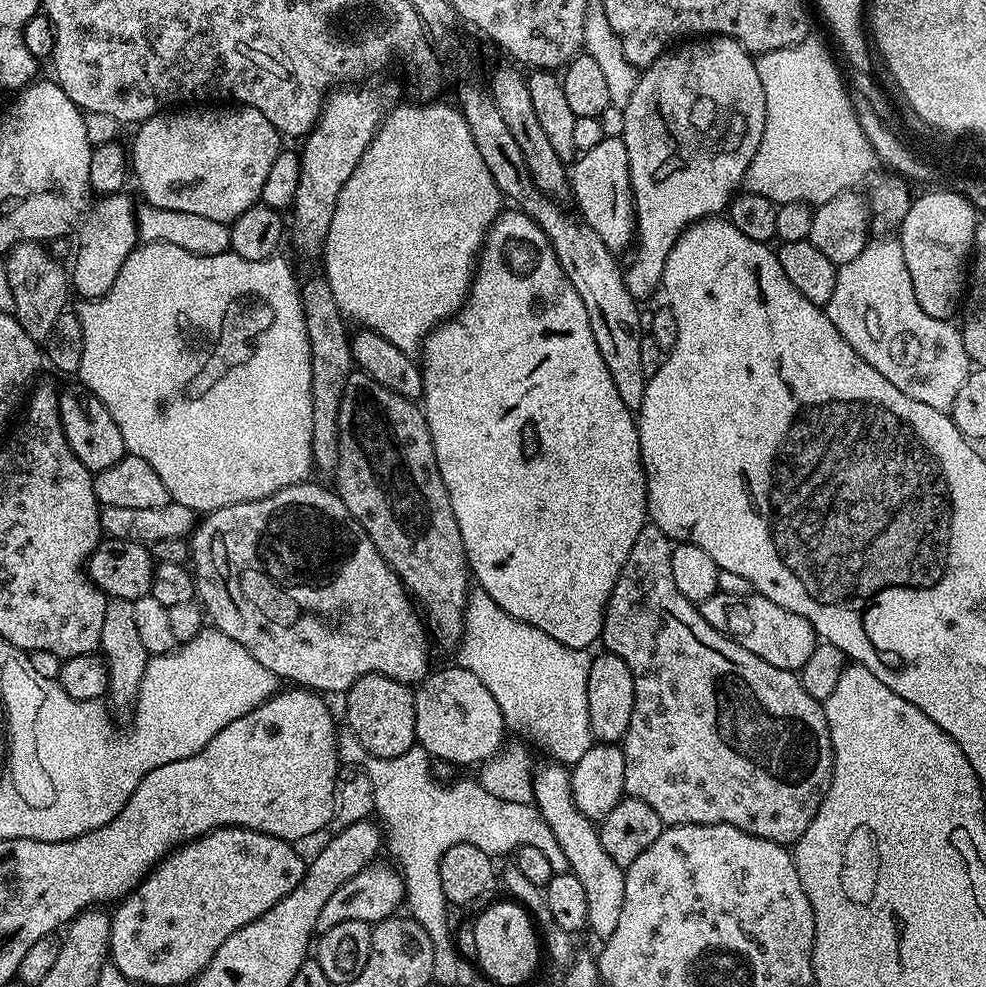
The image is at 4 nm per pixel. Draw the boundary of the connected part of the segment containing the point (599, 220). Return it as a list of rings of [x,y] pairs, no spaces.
[[[605,135],[598,146],[579,153],[570,164],[570,196],[576,199],[575,211],[579,219],[606,242],[606,246],[613,254],[620,254],[624,247],[627,249],[633,243],[636,234],[636,211],[632,205],[632,187],[630,186],[630,162],[626,158],[626,146],[619,135]]]

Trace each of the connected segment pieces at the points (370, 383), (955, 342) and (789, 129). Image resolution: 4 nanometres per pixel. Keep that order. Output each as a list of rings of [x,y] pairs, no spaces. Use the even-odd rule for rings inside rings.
[[[353,370],[342,390],[338,430],[339,464],[334,471],[336,495],[362,526],[370,542],[374,542],[378,554],[382,554],[384,561],[396,571],[396,577],[404,583],[409,596],[422,606],[431,635],[435,639],[437,636],[444,644],[455,645],[464,634],[470,569],[464,554],[462,534],[450,506],[450,494],[434,458],[434,442],[430,438],[430,426],[424,417],[423,407],[417,401],[394,394],[394,390],[386,390],[386,386],[374,382],[374,378],[364,372]]]
[[[869,239],[858,258],[839,265],[834,294],[826,311],[845,342],[854,346],[858,355],[870,362],[886,382],[894,382],[906,398],[926,402],[934,410],[951,409],[970,371],[964,334],[957,325],[956,328],[952,325],[951,319],[930,318],[918,306],[899,239]],[[844,304],[856,304],[856,308],[844,308]]]
[[[809,38],[782,50],[761,52],[755,57],[758,78],[762,78],[762,90],[766,90],[766,126],[762,130],[762,142],[744,175],[744,184],[747,191],[762,194],[777,206],[819,206],[830,202],[830,198],[838,194],[859,189],[859,184],[878,164],[875,151],[852,108],[849,89],[844,88],[844,80],[831,54],[814,40]]]

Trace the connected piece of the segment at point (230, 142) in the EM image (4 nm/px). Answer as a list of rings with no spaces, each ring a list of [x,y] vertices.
[[[249,104],[164,110],[143,121],[135,132],[132,148],[130,144],[130,172],[140,183],[143,199],[155,208],[182,210],[182,214],[198,214],[227,225],[257,204],[262,185],[270,174],[270,166],[274,166],[274,158],[282,150],[281,133],[276,131],[262,110],[254,110]]]

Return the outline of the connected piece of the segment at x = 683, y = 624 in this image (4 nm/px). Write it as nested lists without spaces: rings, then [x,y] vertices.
[[[648,522],[642,530],[638,530],[638,538],[634,538],[630,558],[626,558],[622,574],[618,574],[618,582],[614,582],[614,590],[610,594],[604,615],[604,628],[600,632],[603,647],[622,658],[626,666],[630,666],[630,674],[634,678],[634,710],[630,714],[630,726],[622,741],[626,762],[625,793],[646,802],[646,806],[651,806],[654,814],[658,814],[658,818],[666,826],[729,824],[746,834],[766,838],[775,844],[795,845],[796,839],[806,834],[806,826],[814,822],[814,814],[818,814],[826,790],[832,785],[832,743],[823,703],[810,698],[810,694],[802,690],[800,677],[795,671],[770,666],[770,662],[758,658],[758,654],[750,654],[750,650],[746,650],[737,640],[710,626],[710,622],[702,618],[699,607],[678,594],[674,586],[674,574],[670,571],[673,547],[673,541],[669,540],[666,534],[662,534],[656,524]]]

